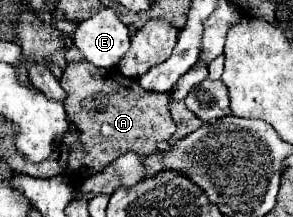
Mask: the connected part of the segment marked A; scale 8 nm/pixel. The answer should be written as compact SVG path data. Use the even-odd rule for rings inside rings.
M87 60L69 62L59 82L69 94L65 100L67 120L81 130L81 142L87 146L81 170L71 176L75 186L129 150L141 156L159 152L177 128L169 116L169 94L145 92L135 78L125 78L115 68L103 70Z

